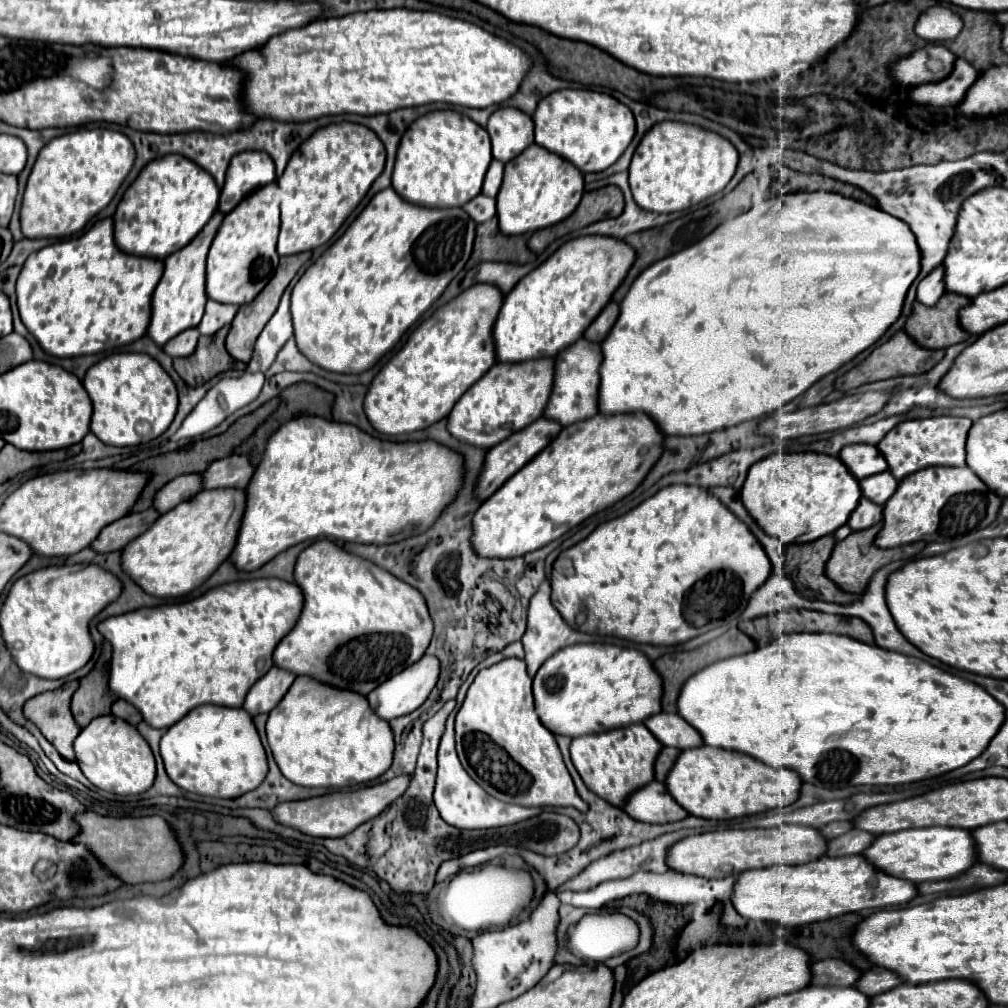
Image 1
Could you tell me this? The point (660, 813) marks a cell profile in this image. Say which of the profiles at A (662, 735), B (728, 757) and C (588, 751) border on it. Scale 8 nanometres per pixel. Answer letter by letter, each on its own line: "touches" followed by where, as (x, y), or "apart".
A: apart
B: touches (674, 799)
C: touches (634, 791)

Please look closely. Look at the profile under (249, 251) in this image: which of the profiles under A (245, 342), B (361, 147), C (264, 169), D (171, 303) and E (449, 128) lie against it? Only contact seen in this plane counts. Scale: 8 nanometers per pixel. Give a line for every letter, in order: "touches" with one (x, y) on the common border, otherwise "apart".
A: touches (264, 286)
B: touches (280, 219)
C: touches (248, 194)
D: touches (207, 255)
E: apart

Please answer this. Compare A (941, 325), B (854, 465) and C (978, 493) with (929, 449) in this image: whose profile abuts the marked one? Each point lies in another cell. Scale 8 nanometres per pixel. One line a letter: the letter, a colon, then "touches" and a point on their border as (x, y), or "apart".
A: apart
B: touches (882, 455)
C: touches (931, 466)

